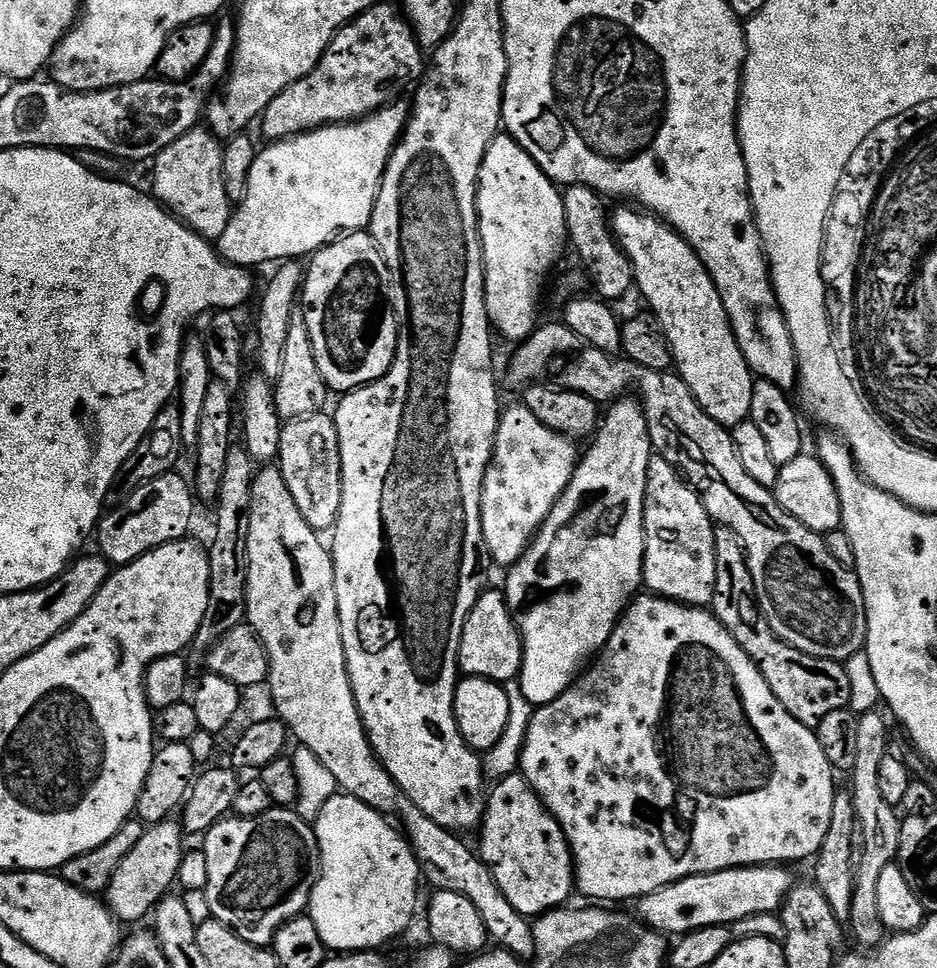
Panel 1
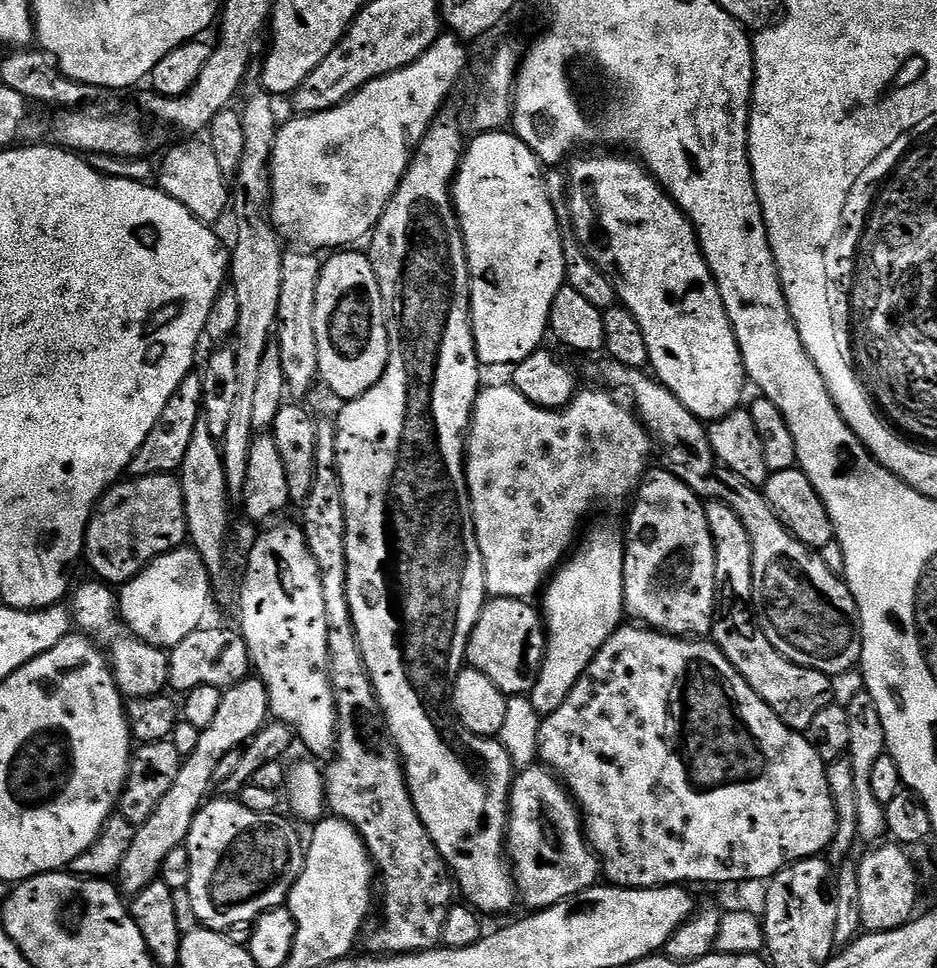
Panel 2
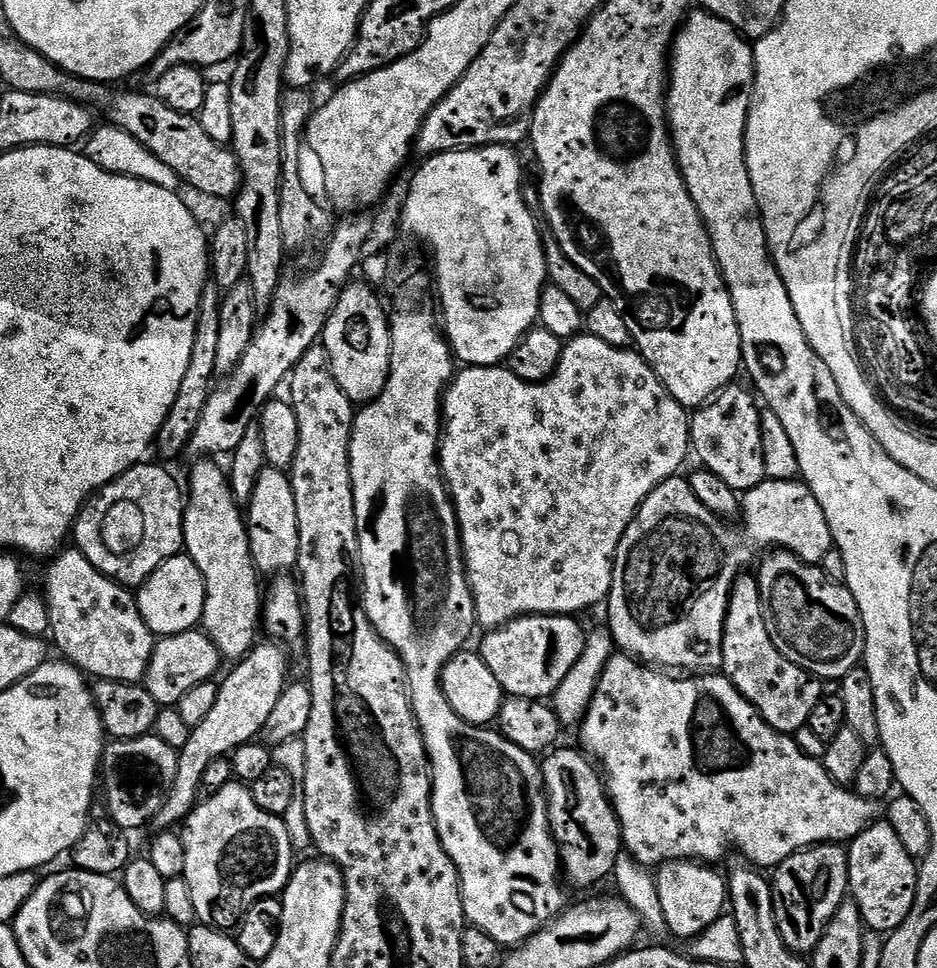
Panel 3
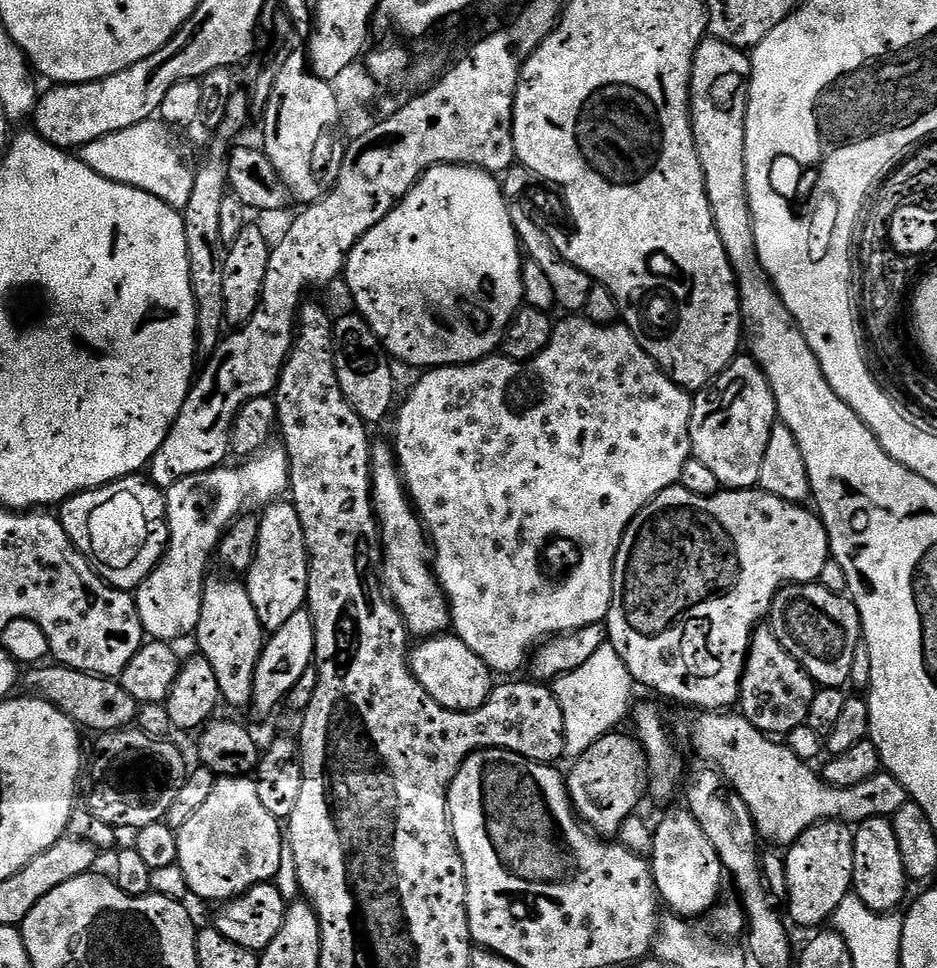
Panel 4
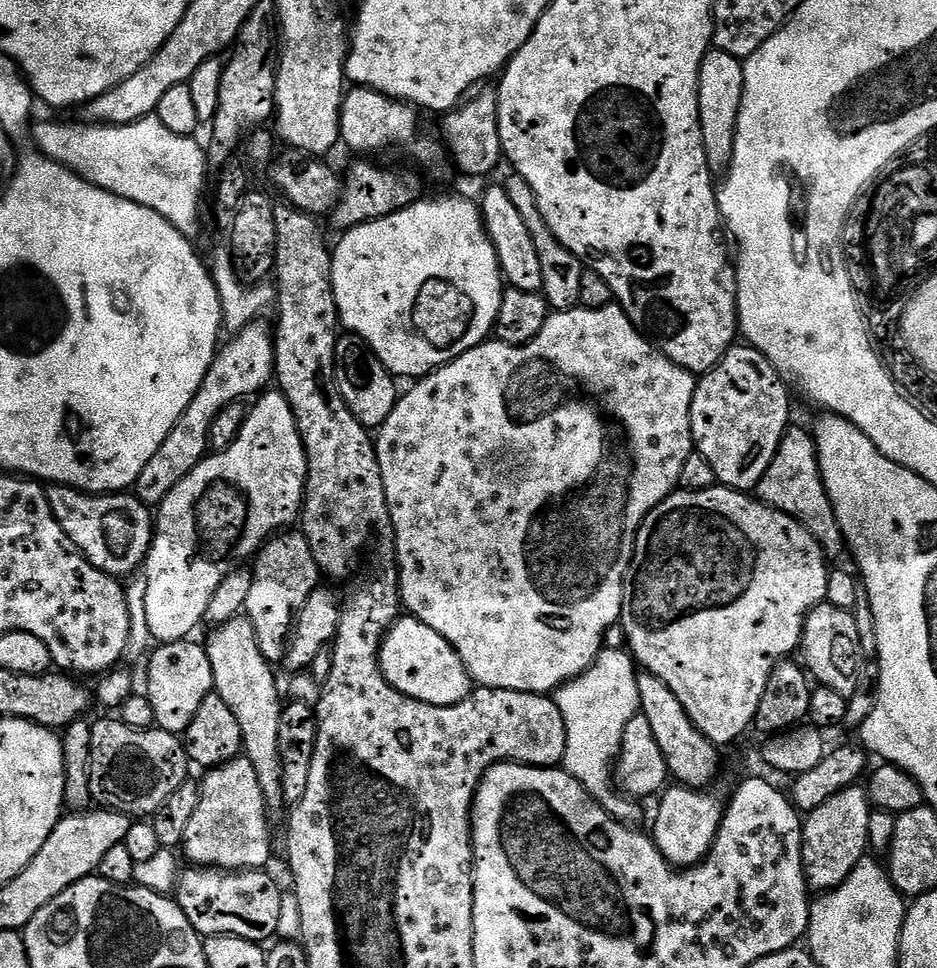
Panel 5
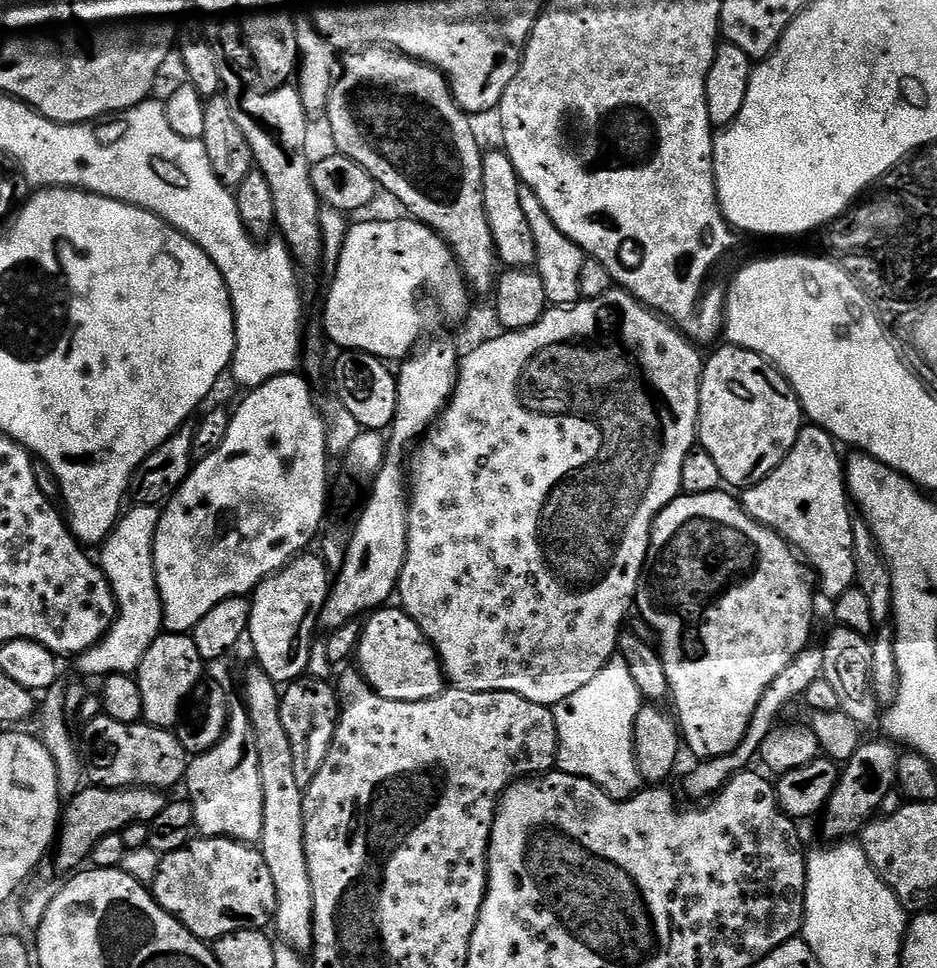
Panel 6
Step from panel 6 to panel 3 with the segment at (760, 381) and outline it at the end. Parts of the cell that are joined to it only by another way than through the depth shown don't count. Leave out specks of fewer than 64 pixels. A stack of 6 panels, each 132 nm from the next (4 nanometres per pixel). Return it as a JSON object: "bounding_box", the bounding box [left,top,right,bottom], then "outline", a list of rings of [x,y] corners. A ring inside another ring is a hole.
{"bounding_box":[690,386,764,494],"outline":[[[729,386],[711,402],[693,411],[690,416],[692,425],[692,442],[690,445],[694,456],[701,460],[703,467],[709,472],[718,474],[726,486],[730,486],[737,494],[749,492],[764,481],[764,459],[762,458],[762,426],[760,425],[761,405],[751,391]]]}

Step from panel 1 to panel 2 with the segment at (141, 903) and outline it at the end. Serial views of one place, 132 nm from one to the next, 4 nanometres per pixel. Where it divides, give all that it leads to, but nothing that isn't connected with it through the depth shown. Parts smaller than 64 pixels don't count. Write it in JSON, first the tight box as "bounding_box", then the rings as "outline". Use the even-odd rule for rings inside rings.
{"bounding_box":[118,678,269,897],"outline":[[[258,678],[244,680],[224,692],[222,706],[218,706],[214,722],[200,729],[198,747],[194,754],[183,757],[174,786],[170,786],[166,798],[158,802],[158,810],[154,810],[154,814],[150,814],[150,818],[146,818],[146,822],[137,827],[134,843],[130,845],[118,873],[118,888],[125,897],[138,895],[158,879],[166,862],[166,854],[187,841],[194,818],[209,799],[208,791],[211,788],[213,791],[218,762],[222,762],[226,754],[243,749],[269,720],[266,686]]]}

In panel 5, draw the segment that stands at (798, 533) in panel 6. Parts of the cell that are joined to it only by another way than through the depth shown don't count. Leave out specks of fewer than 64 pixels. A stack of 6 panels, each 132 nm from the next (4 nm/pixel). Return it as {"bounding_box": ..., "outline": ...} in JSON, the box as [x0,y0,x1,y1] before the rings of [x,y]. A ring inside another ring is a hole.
{"bounding_box":[754,426,845,558],"outline":[[[796,426],[786,429],[766,474],[762,474],[754,492],[761,504],[769,504],[770,507],[785,512],[790,518],[806,526],[806,530],[810,530],[810,534],[822,546],[825,557],[833,558],[832,556],[838,555],[840,551],[845,551],[844,535],[838,526],[826,486],[822,482],[816,437],[809,429],[808,432]]]}

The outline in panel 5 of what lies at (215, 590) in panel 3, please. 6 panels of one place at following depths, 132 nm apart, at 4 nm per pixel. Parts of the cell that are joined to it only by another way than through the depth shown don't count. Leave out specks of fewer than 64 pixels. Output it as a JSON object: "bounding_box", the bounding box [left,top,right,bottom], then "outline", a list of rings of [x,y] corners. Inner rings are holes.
{"bounding_box":[206,615,285,814],"outline":[[[247,615],[235,616],[230,622],[217,624],[211,629],[212,637],[206,640],[210,670],[214,670],[215,695],[230,706],[238,727],[242,730],[243,755],[258,774],[258,786],[262,786],[264,807],[276,814],[285,807],[281,788],[281,758],[278,754],[278,726],[282,722],[284,704],[280,700],[280,688],[276,685],[273,665],[258,650],[258,638]]]}

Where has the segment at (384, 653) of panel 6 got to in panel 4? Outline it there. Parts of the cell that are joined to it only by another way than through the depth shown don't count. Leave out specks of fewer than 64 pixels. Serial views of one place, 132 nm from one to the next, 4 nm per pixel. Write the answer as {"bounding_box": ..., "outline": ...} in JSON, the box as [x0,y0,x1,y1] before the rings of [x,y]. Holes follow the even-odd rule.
{"bounding_box":[410,634,494,712],"outline":[[[441,634],[424,638],[420,644],[411,649],[410,663],[416,680],[444,708],[452,708],[456,712],[473,712],[488,700],[494,687],[493,673],[489,672],[486,662],[466,646],[455,634]]]}

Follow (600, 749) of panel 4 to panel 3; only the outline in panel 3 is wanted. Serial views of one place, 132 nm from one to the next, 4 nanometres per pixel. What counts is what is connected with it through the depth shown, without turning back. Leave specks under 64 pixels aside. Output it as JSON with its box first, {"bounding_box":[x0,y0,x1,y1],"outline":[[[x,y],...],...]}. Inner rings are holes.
{"bounding_box":[542,747,622,888],"outline":[[[575,747],[559,748],[549,751],[542,760],[544,797],[548,799],[552,837],[560,846],[562,872],[567,883],[569,880],[580,888],[588,888],[612,876],[622,854],[620,819],[616,817],[599,767]]]}

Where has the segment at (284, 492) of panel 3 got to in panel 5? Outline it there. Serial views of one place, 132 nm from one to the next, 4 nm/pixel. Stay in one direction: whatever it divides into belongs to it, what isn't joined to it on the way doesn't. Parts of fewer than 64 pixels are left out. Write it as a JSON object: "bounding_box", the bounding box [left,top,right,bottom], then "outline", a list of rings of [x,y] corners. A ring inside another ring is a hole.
{"bounding_box":[244,530,321,665],"outline":[[[288,530],[276,534],[256,553],[252,569],[250,598],[246,598],[244,612],[254,626],[258,638],[258,650],[268,659],[269,664],[279,665],[288,655],[296,617],[306,606],[306,598],[321,583],[320,567],[314,562],[310,542],[306,542],[303,531]]]}

